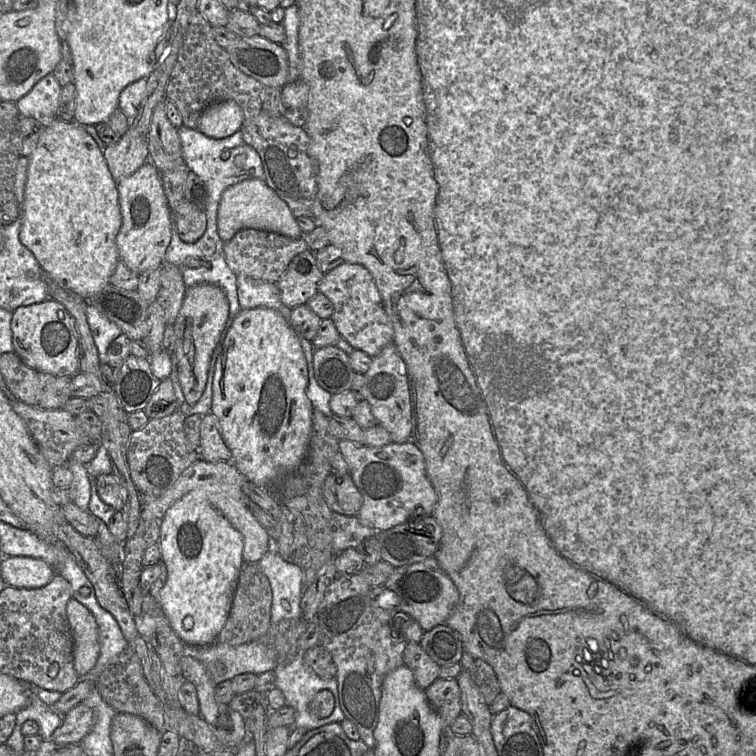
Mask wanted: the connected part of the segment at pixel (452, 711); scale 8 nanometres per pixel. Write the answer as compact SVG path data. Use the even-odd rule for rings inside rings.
M437 678L426 690L431 707L438 713L446 725L451 725L462 713L461 691L457 679Z

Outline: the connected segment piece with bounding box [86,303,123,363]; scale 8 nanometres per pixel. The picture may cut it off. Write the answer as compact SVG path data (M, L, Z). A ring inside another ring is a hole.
M86 304L87 322L97 347L100 363L107 363L109 344L123 334L121 328L109 320L96 306Z

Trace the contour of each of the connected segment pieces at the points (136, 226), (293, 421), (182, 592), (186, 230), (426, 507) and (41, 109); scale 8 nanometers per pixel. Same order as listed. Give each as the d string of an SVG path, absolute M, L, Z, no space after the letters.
M147 161L132 175L119 181L117 191L121 227L116 236L116 245L120 260L138 274L161 268L171 240L170 209L162 184L162 174L151 161Z
M266 307L241 309L227 331L223 340L221 353L216 360L210 412L214 414L219 421L223 440L232 453L233 464L246 479L259 487L276 489L280 480L287 473L294 472L305 459L312 432L312 411L314 408L306 394L307 384L308 370L303 350L293 327L285 320L282 314L277 310Z
M189 492L160 521L158 544L161 561L167 568L159 604L171 628L188 646L213 644L228 619L240 575L243 562L240 534L210 506L203 492Z
M184 199L176 209L175 222L180 239L186 243L195 243L206 230L206 212Z
M339 440L339 452L349 465L349 474L362 494L359 520L377 530L388 530L413 517L432 516L437 493L427 476L425 457L412 441L392 442L382 447Z
M53 73L47 74L15 102L19 115L34 118L44 127L49 126L57 118L61 90Z

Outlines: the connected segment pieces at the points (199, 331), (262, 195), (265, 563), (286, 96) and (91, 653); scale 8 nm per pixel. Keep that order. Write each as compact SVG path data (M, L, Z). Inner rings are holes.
M200 283L187 288L182 306L174 323L177 345L178 377L185 402L194 405L201 398L207 383L211 356L220 340L229 317L225 292L216 285Z
M257 178L242 180L224 190L218 208L217 226L218 234L224 242L243 229L275 232L291 238L303 236L287 203L264 180Z
M271 539L270 549L258 564L271 585L271 623L277 625L283 619L302 618L300 602L303 593L304 569L283 560L272 542Z
M301 79L286 83L281 89L282 116L292 125L303 127L309 117L309 87Z
M75 598L67 602L66 614L73 639L74 668L80 678L85 677L99 656L98 626L93 614Z

